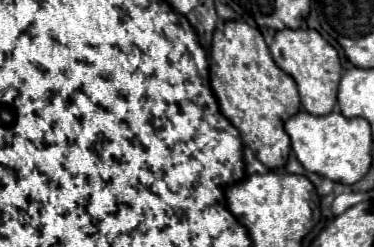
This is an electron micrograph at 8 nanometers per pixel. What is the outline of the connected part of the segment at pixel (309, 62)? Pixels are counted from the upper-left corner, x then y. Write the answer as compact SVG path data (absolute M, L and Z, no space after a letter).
M284 28L276 32L270 52L276 66L296 80L304 110L314 116L330 114L336 104L336 86L340 82L340 70L342 70L336 48L332 48L316 30Z

